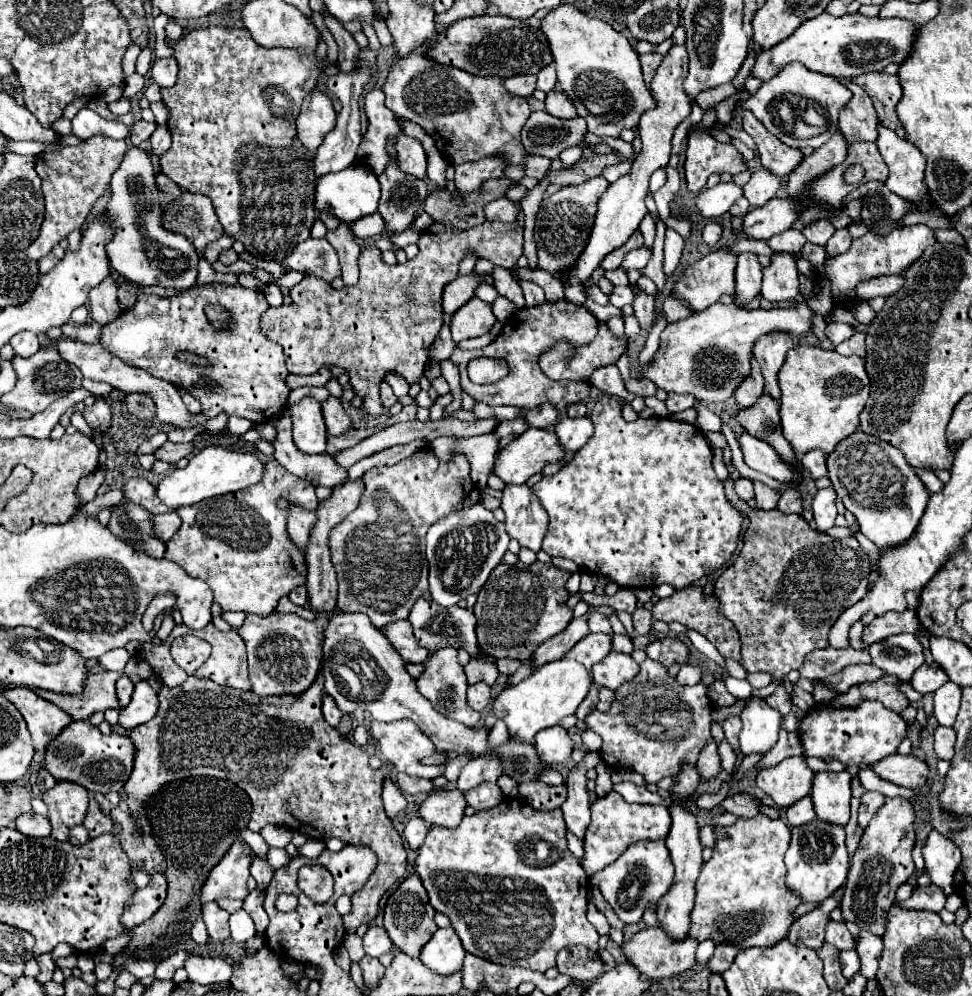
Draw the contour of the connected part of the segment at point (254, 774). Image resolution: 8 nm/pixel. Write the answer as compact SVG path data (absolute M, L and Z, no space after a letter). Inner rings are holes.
M193 675L179 687L163 685L159 691L157 715L149 723L143 723L129 733L135 747L135 761L133 773L121 791L121 799L139 815L141 823L137 827L143 833L151 833L147 827L147 815L143 813L143 805L147 805L147 797L151 797L151 793L157 793L163 785L167 785L167 781L177 781L183 777L219 777L233 781L251 797L253 815L247 827L253 831L261 831L267 823L273 823L311 839L325 841L337 837L345 843L369 845L377 853L379 865L369 877L367 885L351 897L353 909L343 917L345 929L353 933L363 921L375 919L383 893L391 885L405 879L407 853L399 833L383 809L381 789L385 775L369 767L369 753L363 747L353 745L349 739L341 737L337 729L323 723L321 699L323 675L319 675L319 681L315 681L315 685L307 689L303 697L259 697L253 691L237 691Z

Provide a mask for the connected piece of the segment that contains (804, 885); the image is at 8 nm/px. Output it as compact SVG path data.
M811 821L791 829L791 845L785 853L787 887L793 889L805 903L823 903L833 891L845 883L849 869L849 855L845 847L845 827L827 821Z

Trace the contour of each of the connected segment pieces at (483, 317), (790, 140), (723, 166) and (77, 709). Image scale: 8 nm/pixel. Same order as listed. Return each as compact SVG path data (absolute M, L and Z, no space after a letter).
M473 297L471 301L467 301L467 305L463 305L463 309L457 309L451 319L453 341L459 343L463 339L485 335L491 331L495 321L497 319L491 311L491 305L481 301L479 297Z
M791 63L791 65L785 65L771 81L767 81L767 83L763 83L761 87L759 87L759 91L753 95L753 97L749 97L747 101L745 101L745 109L749 109L773 135L777 135L783 143L787 143L787 145L791 145L791 147L803 147L803 145L813 145L813 147L819 147L819 145L823 145L829 137L831 137L831 131L827 131L827 133L823 133L823 137L813 137L813 139L805 139L805 141L799 141L799 139L795 139L795 137L791 137L789 133L785 133L783 129L777 129L775 127L775 123L773 123L773 117L771 117L771 113L769 113L769 107L773 105L773 101L775 99L779 99L779 97L783 97L783 95L801 95L801 97L807 97L807 99L811 99L811 101L815 101L815 103L821 103L821 107L825 109L825 113L829 115L829 123L831 125L835 125L837 123L837 117L839 117L839 111L849 103L849 99L851 99L851 91L837 79L837 77L831 77L831 75L823 75L823 73L815 73L815 71L809 71L805 65L799 65L799 63Z
M691 133L687 143L685 179L693 193L699 193L711 173L741 173L747 165L731 143L719 143L709 133Z
M103 671L87 677L87 687L81 695L57 695L47 693L41 689L35 689L43 699L59 705L65 709L75 721L89 719L95 711L107 711L107 709L121 709L117 693L115 693L115 681L121 675L117 671Z

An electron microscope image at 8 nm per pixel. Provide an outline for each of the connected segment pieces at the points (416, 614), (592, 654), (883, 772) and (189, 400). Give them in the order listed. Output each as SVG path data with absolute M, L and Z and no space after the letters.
M419 599L409 613L409 621L419 645L429 651L453 647L465 649L473 657L481 653L475 637L475 627L449 627L449 607L441 607L435 601Z
M589 633L573 649L569 649L565 653L565 657L579 661L581 665L585 665L587 671L591 671L591 667L595 663L599 663L603 657L607 657L609 651L611 651L611 637L609 635Z
M899 753L883 757L875 765L871 765L871 769L881 779L887 779L895 785L909 787L909 789L917 789L917 787L925 785L925 779L929 773L925 761L921 761L913 755L899 755Z
M175 385L175 387L179 389L183 403L185 403L193 413L199 413L199 411L201 411L201 403L199 403L199 399L195 399L195 397L185 389L185 387L181 387L181 385Z

